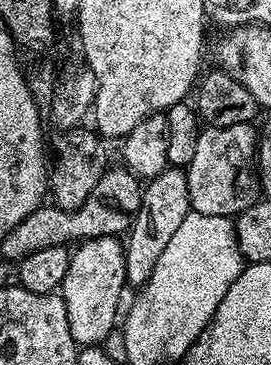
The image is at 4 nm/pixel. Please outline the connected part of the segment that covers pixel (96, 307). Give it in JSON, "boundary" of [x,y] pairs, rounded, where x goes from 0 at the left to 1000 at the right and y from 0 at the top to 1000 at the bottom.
{"boundary":[[[432,647],[336,649],[332,658],[299,663],[262,690],[251,753],[236,753],[221,800],[236,819],[236,841],[251,852],[251,907],[266,907],[266,929],[292,951],[373,948],[387,923],[428,899],[428,882],[443,868],[435,833],[450,825],[450,789],[465,792],[469,781],[458,671]]]}

